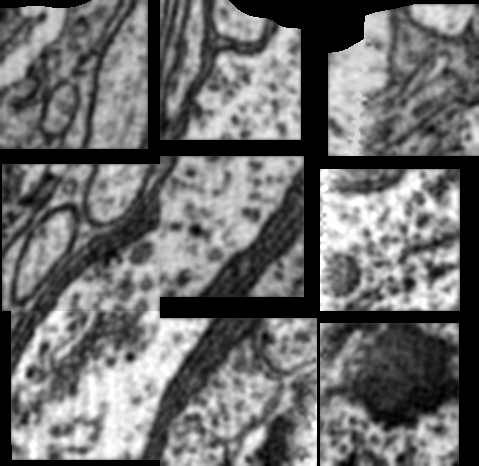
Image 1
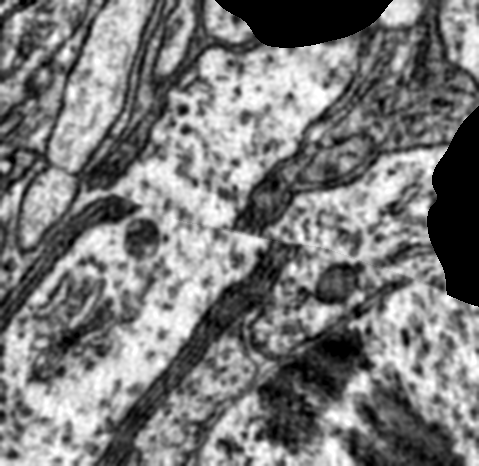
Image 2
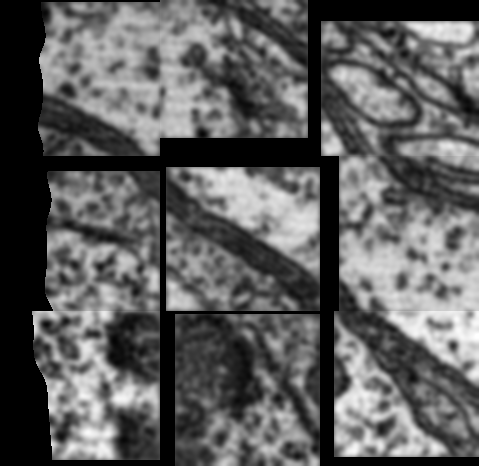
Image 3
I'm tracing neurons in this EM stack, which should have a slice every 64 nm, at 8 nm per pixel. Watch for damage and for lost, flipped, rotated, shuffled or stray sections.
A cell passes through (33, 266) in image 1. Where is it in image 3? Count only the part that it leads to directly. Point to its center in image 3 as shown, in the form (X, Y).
(377, 100)

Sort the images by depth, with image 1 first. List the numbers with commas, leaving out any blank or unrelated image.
1, 2, 3

